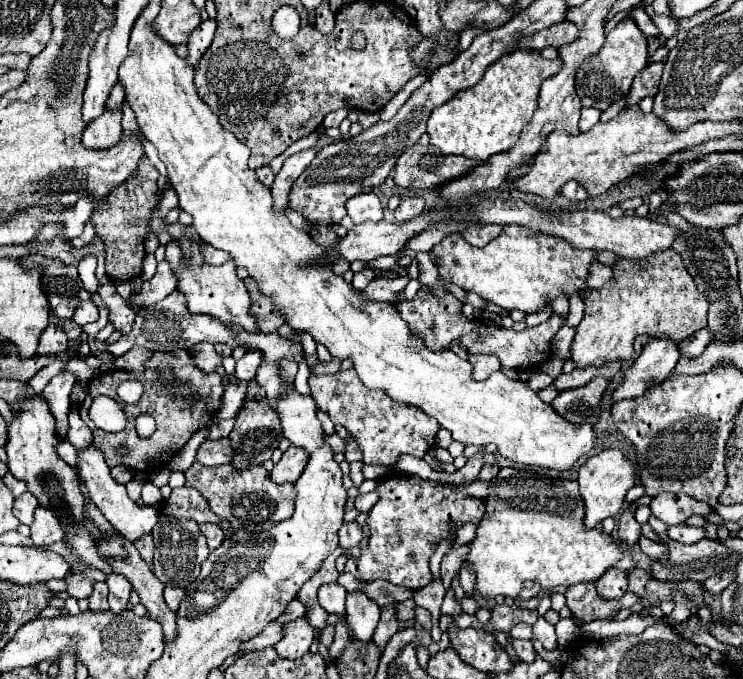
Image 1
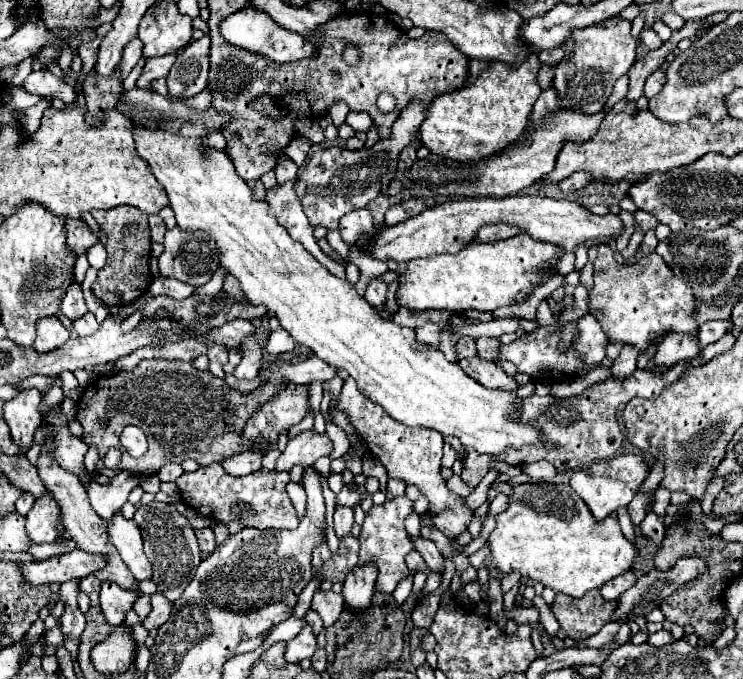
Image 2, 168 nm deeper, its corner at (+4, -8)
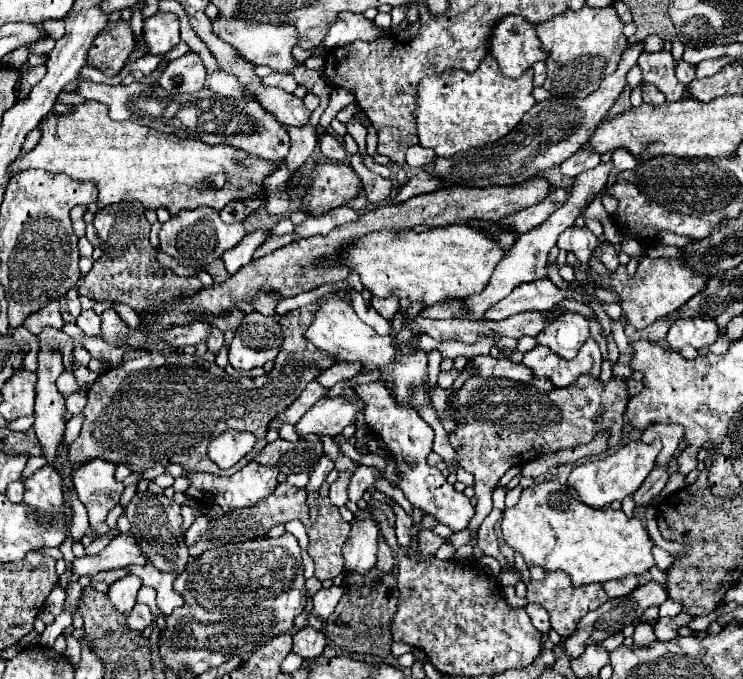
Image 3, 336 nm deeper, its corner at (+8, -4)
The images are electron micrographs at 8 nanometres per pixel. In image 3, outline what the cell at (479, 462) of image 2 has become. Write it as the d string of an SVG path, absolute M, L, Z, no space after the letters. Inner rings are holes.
M474 376L466 380L450 400L450 406L458 414L458 424L456 430L448 434L448 442L456 450L458 466L476 478L474 490L478 506L470 528L478 530L482 520L490 514L492 492L512 466L522 466L550 452L588 444L602 428L610 430L608 448L618 448L624 436L622 416L626 402L626 384L622 378L612 378L602 386L600 380L592 380L592 376L580 376L576 384L554 388L548 394L530 384L506 378Z

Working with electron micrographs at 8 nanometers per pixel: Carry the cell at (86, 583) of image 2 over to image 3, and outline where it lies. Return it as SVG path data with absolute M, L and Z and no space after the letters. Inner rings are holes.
M118 568L118 570L108 570L102 574L96 574L96 576L92 576L92 588L98 592L108 592L110 584L114 584L116 580L120 580L128 574L130 574L130 568Z

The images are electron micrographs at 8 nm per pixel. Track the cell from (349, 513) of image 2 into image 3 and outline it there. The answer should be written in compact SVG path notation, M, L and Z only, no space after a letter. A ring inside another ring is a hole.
M338 472L338 478L330 484L330 500L336 506L342 506L348 502L348 482L352 478L352 472Z

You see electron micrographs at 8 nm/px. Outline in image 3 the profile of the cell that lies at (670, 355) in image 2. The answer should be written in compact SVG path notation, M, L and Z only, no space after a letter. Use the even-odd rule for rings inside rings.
M680 318L672 324L668 332L668 342L672 350L680 350L682 346L694 346L696 350L706 348L718 338L718 324L714 320L702 318Z

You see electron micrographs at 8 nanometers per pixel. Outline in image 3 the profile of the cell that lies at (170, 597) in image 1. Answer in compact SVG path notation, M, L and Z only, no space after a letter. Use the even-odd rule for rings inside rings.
M136 604L134 608L132 608L132 612L130 612L130 616L126 616L126 628L128 630L144 630L150 622L154 620L154 616L152 616L152 612L148 610L148 606L146 604Z

